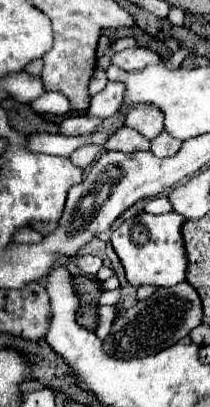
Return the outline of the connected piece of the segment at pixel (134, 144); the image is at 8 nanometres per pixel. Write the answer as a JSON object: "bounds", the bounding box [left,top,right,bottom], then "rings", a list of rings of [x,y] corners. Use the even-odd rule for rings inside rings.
{"bounds":[105,125,149,153],"rings":[[[123,125],[121,129],[117,129],[107,139],[105,149],[109,149],[109,151],[125,151],[125,153],[131,153],[131,151],[147,151],[149,149],[149,141],[145,137],[141,137],[135,129]]]}

